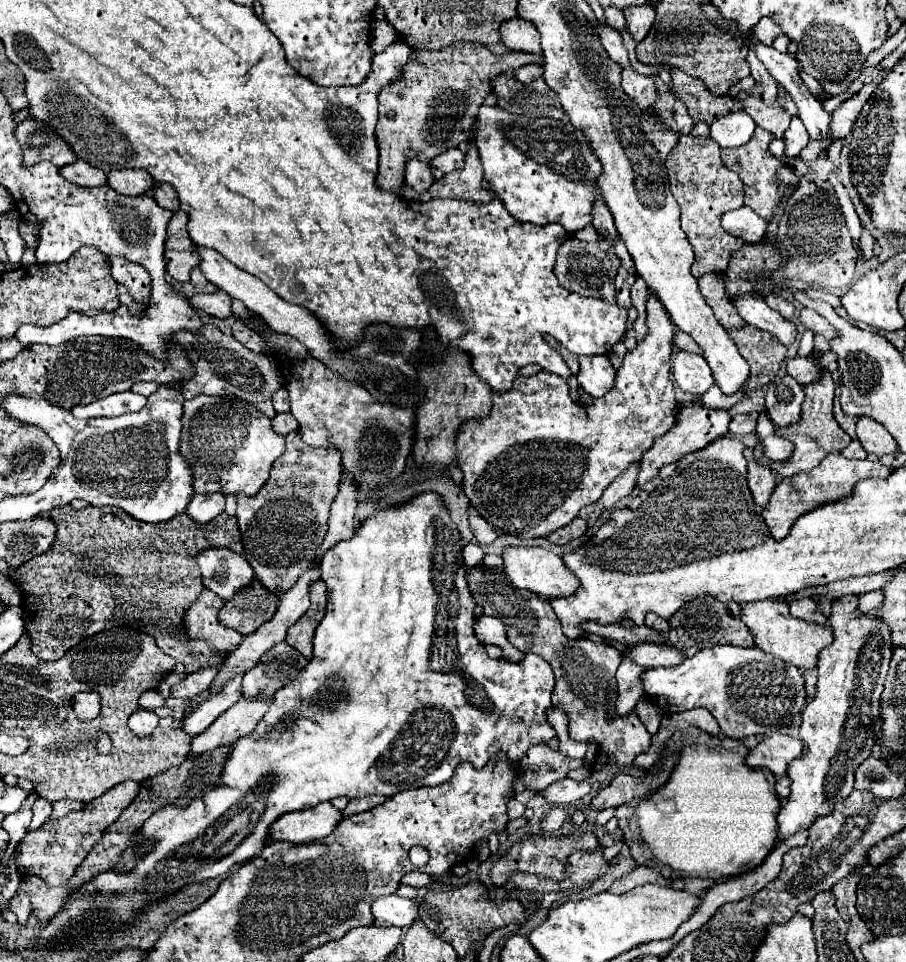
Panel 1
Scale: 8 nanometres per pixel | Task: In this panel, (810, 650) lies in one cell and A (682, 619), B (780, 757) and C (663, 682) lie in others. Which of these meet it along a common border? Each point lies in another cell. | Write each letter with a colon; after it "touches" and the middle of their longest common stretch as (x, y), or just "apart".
A: touches (747, 626)
B: apart
C: touches (779, 659)

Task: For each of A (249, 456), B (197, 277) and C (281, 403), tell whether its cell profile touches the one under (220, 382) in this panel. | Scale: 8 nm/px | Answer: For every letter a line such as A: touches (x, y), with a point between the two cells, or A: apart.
A: touches (233, 398)
B: apart
C: touches (271, 400)

